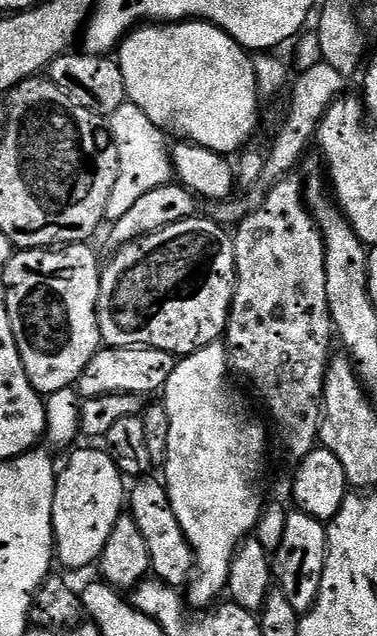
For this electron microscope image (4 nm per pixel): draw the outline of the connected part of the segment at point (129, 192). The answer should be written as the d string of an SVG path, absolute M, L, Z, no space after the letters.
M125 103L114 111L110 118L112 130L112 141L118 147L118 183L114 183L114 191L110 191L110 203L106 203L105 222L111 223L122 219L142 195L154 191L154 187L162 187L173 180L174 170L172 168L172 154L166 134L160 130L138 106Z

